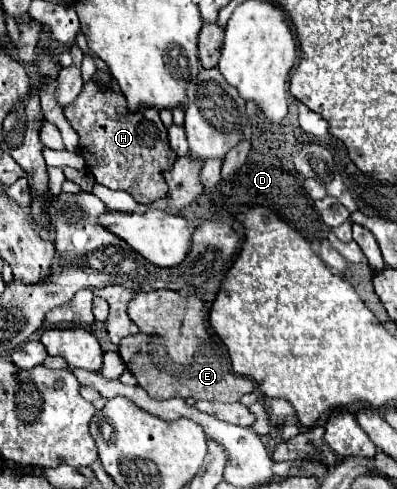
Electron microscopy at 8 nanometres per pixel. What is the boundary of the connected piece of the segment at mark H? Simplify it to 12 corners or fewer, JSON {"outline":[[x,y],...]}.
{"outline":[[115,83],[65,107],[85,165],[137,203],[167,195],[177,155],[157,109]]}

